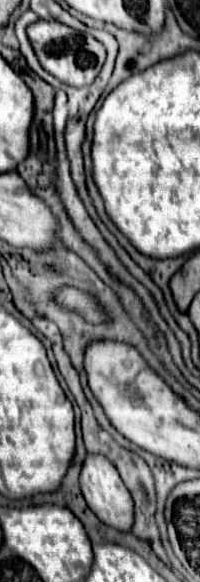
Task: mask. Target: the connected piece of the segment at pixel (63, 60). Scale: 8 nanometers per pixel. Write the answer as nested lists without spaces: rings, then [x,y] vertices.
[[[38,21],[38,23],[30,25],[28,39],[32,43],[32,49],[34,49],[40,65],[48,73],[52,73],[58,81],[72,85],[72,87],[90,85],[98,77],[98,73],[106,61],[106,49],[96,37],[80,33],[58,21]]]

